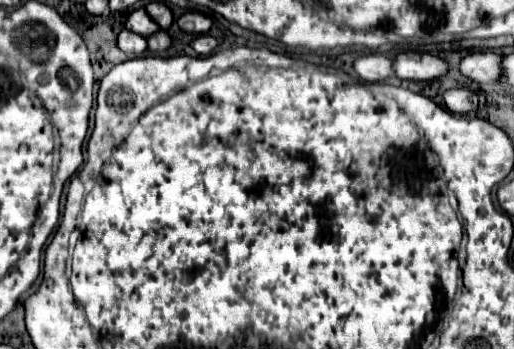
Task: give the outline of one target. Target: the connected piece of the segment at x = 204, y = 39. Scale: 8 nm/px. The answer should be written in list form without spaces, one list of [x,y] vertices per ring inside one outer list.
[[[202,34],[202,36],[198,36],[196,40],[192,40],[192,48],[194,48],[198,54],[202,54],[202,56],[212,54],[216,46],[218,46],[218,40],[216,40],[214,36],[210,36],[210,34]]]

